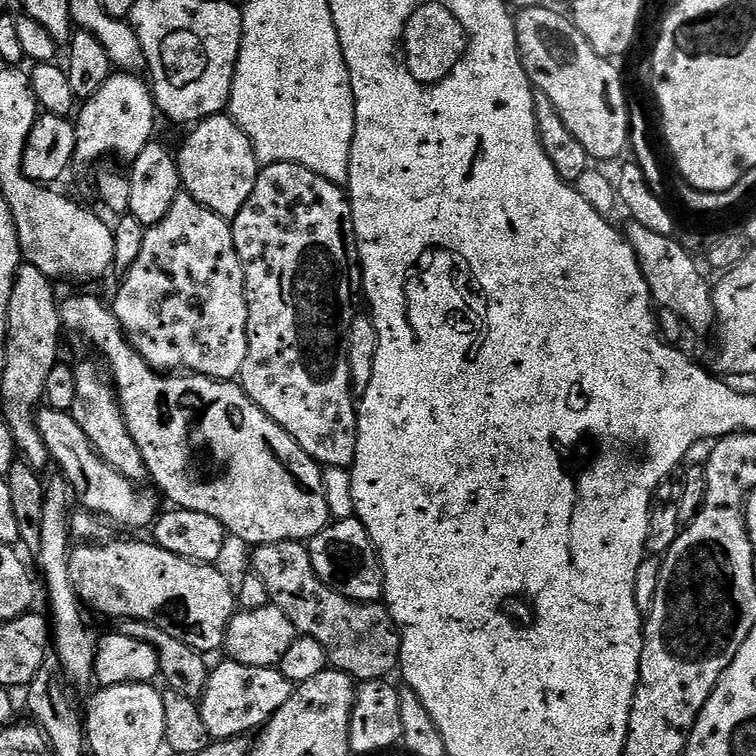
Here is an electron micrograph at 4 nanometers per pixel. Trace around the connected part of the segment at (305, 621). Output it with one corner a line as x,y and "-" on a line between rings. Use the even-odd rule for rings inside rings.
283,540
273,544
261,544
255,549
252,556
251,571
262,578
266,586
266,594
269,601
290,618
290,622
296,627
297,633
302,636
314,638
319,642
322,650
326,650
329,665
345,672
357,682
366,680
382,680
391,677
391,672
397,671
400,663
400,634
396,631
396,624
392,621
392,615
383,603
363,604
357,600
346,598
338,594
330,586
326,586
318,578
314,566
310,562
310,554
307,547
299,540

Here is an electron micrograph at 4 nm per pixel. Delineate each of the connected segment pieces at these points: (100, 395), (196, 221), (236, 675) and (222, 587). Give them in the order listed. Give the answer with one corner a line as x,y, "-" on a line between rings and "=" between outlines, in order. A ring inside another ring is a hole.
84,360
75,365
77,380
77,397
71,409
74,422
82,426
86,438
90,438
92,449
106,461
118,474
122,474
129,482
144,482
149,479
148,468
144,465
142,450
138,450
138,442
130,434
126,426
124,411
120,408
120,401
116,398
116,385
106,371
103,363
95,364
92,360
=
176,196
170,212
145,231
142,250
138,250
138,258
134,258
123,276
116,301
111,301
110,307
122,326
124,337
150,367
165,374
195,374
229,382
239,377
242,362
246,362
248,303
242,262
238,250
234,250
229,221
206,210
193,196
=
227,658
221,660
221,664
217,668
213,667
209,671
204,692
201,693
198,699
202,722
206,722
206,730
211,734
213,741
244,738
249,735
247,732
253,731
252,733
255,733
263,728
270,717
278,714
278,710
282,710
282,706
286,706
286,702
290,702
294,687
281,674
279,667
263,668
262,666
248,666
242,662
234,662
=
115,540
84,542
73,547
68,565
72,586
81,605
88,610
93,608
98,615
109,616
117,622
134,620
153,624
196,652
219,653
224,647
226,630
238,611
233,581
228,581
219,572
219,567
178,558
170,554
170,550
159,548
155,542
143,544
140,540

